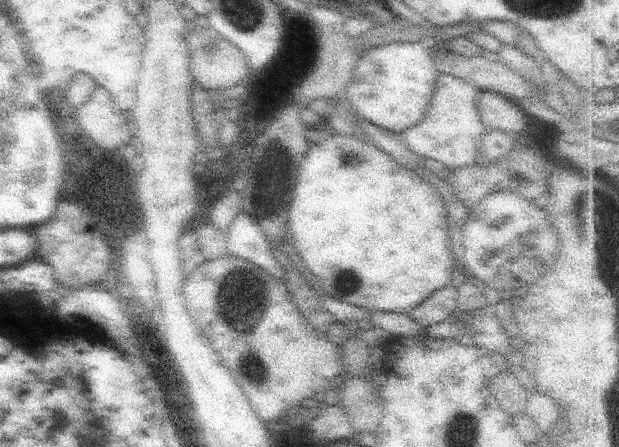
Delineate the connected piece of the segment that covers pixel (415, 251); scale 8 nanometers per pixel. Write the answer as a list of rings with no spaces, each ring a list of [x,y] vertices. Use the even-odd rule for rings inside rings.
[[[334,134],[321,144],[310,143],[298,173],[289,207],[290,249],[318,277],[326,296],[370,312],[402,313],[411,312],[437,289],[458,282],[444,199],[388,153],[358,136]]]

